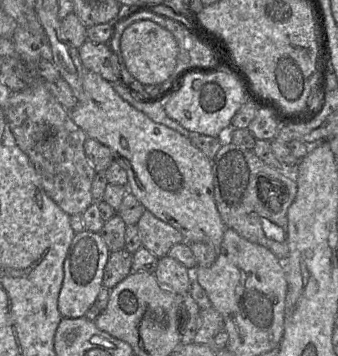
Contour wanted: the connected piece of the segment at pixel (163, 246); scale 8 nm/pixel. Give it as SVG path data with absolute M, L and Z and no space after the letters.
M148 210L142 214L137 228L142 246L157 258L166 256L174 245L184 242L178 230L156 218Z

